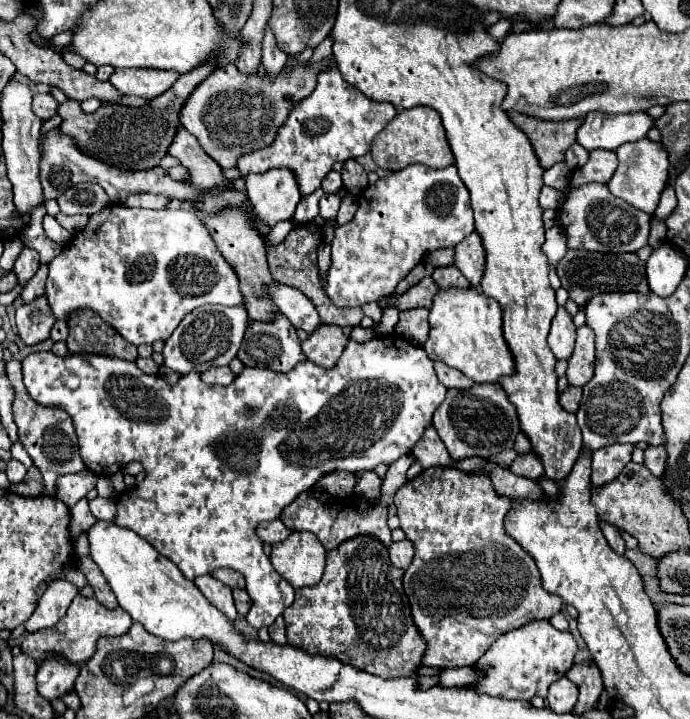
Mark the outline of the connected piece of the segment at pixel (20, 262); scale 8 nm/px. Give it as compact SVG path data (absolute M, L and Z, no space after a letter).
M23 248L23 252L19 254L19 258L15 262L15 268L13 268L13 272L17 276L17 286L25 288L37 270L39 270L39 254L31 248Z

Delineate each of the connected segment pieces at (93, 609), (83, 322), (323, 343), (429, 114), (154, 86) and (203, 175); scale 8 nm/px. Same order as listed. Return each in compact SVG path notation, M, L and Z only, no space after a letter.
M81 594L75 596L71 602L67 614L53 626L45 630L37 630L29 634L23 642L21 648L27 648L27 652L47 652L47 650L59 650L67 660L73 660L77 664L85 664L91 660L91 656L97 650L97 640L101 636L123 636L131 628L133 620L123 608L107 608L99 604L95 598L85 598Z
M87 308L73 312L67 326L67 348L71 354L101 354L129 362L137 360L137 346L123 340L119 332L115 332L107 322Z
M321 324L315 332L311 332L301 342L301 348L303 348L303 354L307 356L307 360L311 360L323 368L331 368L339 360L345 344L347 344L347 336L341 332L339 326Z
M415 106L411 110L401 110L373 140L371 156L377 166L391 172L401 170L409 164L423 164L429 168L447 168L453 164L453 152L445 138L441 116L437 110L429 106Z
M129 68L129 70L115 70L109 82L127 96L141 96L141 98L157 98L161 92L167 92L179 74L171 70L143 70L143 68Z
M179 128L175 132L175 138L169 146L169 154L175 156L189 170L189 182L195 184L195 188L211 190L217 184L229 184L229 180L223 178L219 164L215 164L215 160L211 160L203 152L197 138L189 134L185 128Z

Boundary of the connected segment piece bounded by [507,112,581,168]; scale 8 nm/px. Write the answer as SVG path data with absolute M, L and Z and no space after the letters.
M507 112L511 122L523 130L539 158L543 168L551 168L555 162L563 162L567 148L575 142L575 132L579 128L579 120L563 120L563 122L541 122L519 112Z

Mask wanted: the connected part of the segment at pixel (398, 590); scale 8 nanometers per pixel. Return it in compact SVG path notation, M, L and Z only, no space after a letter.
M355 536L327 552L325 574L319 584L295 590L295 602L283 612L289 644L311 654L331 656L357 670L389 678L413 678L419 688L431 688L439 676L419 676L417 668L427 640L413 622L403 592L405 572L391 568L389 548L373 536Z

